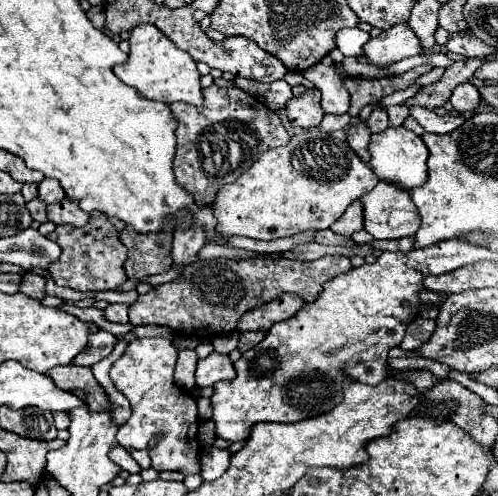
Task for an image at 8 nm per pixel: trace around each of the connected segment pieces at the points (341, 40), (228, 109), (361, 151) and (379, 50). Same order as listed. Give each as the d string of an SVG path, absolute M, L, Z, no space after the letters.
M359 27L341 29L341 31L337 31L337 49L341 49L341 53L345 57L361 57L363 45L369 39L371 39L371 35L367 31L361 31Z
M211 85L211 87L203 89L203 97L205 97L205 101L199 107L193 107L193 105L187 105L187 103L173 103L171 105L171 111L175 113L177 123L179 123L177 131L175 131L177 151L175 151L173 171L175 171L175 177L179 179L179 183L195 197L197 203L211 205L215 201L217 191L223 185L235 183L267 149L287 145L289 135L287 135L277 113L269 111L263 105L255 105L255 101L237 87L225 89L225 87Z
M359 123L359 125L353 125L349 129L349 135L347 135L347 141L351 145L353 151L357 151L357 155L363 159L363 161L369 161L369 151L367 151L367 145L369 145L369 129L365 127L365 123Z
M397 23L379 37L373 37L365 45L365 57L377 67L391 65L409 55L419 55L419 53L423 53L421 39L417 39L409 23Z

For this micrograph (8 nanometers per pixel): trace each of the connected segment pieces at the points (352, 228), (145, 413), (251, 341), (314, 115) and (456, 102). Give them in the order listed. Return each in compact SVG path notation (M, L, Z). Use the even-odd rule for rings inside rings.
M355 201L347 207L347 211L343 213L341 219L337 219L331 229L339 235L345 237L351 237L353 233L358 232L364 228L363 217L363 203L361 201Z
M135 339L127 345L125 353L111 367L111 381L129 399L131 417L119 427L117 441L123 447L147 449L151 457L151 467L155 471L183 471L199 473L199 443L197 443L197 401L183 393L183 389L173 379L173 369L177 361L177 349L169 339ZM161 437L161 441L151 447L149 441Z
M243 331L239 333L239 351L249 351L253 345L257 345L265 337L263 331Z
M307 89L303 95L295 95L285 103L287 119L295 127L311 129L317 127L323 119L321 109L321 91L319 89Z
M463 83L463 85L457 85L453 89L453 95L451 95L451 105L457 113L467 113L467 111L477 111L479 105L481 105L481 97L479 97L479 91L471 85L471 83Z

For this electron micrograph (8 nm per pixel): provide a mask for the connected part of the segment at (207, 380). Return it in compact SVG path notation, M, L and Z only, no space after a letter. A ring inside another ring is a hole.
M211 353L209 357L197 361L197 371L195 371L197 387L211 387L217 381L229 381L233 377L235 369L227 355Z

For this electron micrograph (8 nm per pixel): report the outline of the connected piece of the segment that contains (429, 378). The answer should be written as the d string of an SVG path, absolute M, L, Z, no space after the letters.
M411 371L411 381L413 385L419 389L419 393L423 393L425 389L429 389L433 383L437 383L437 377L429 371Z

